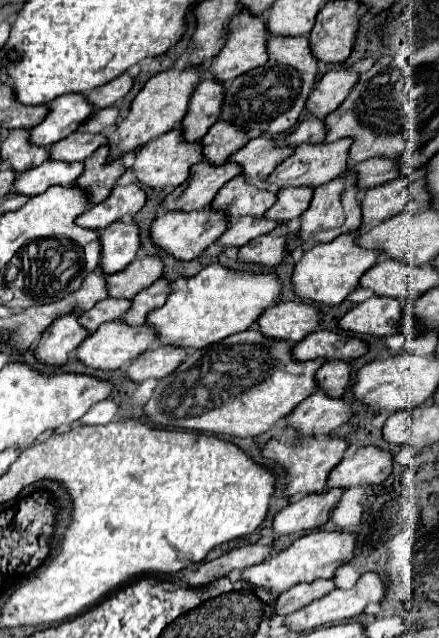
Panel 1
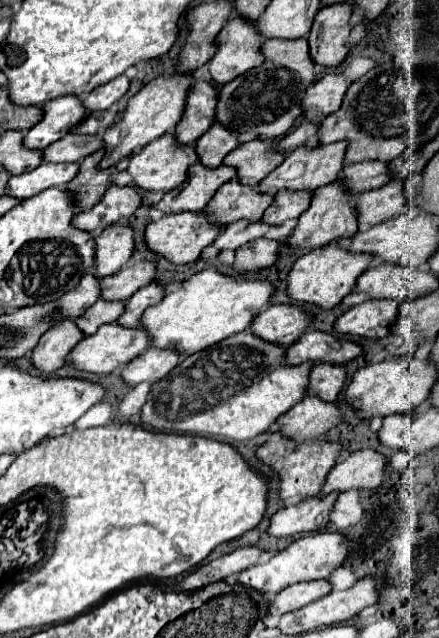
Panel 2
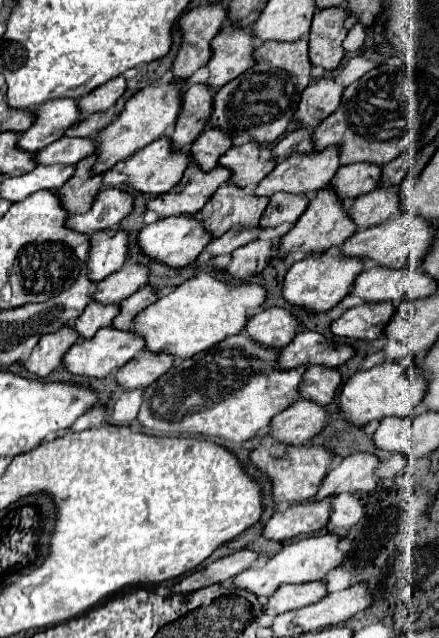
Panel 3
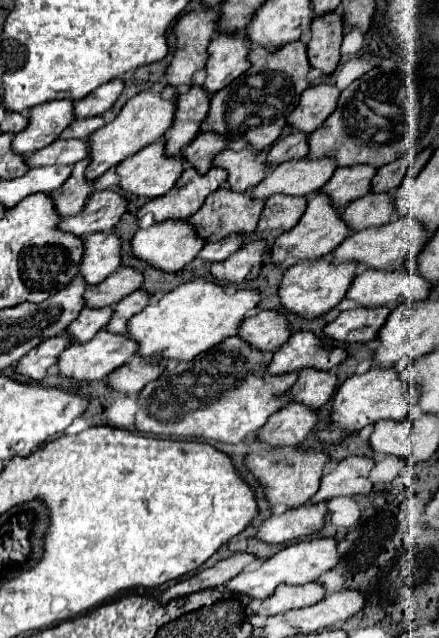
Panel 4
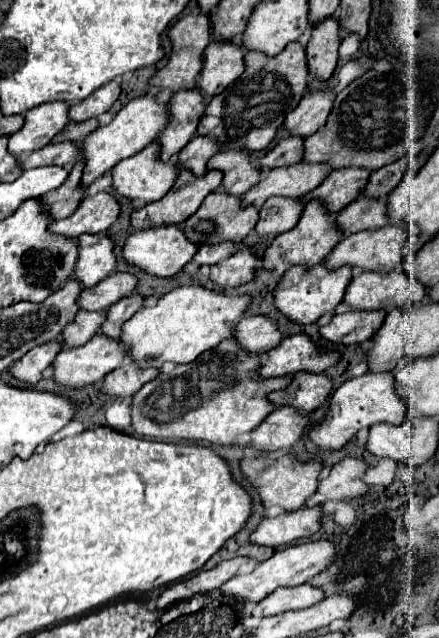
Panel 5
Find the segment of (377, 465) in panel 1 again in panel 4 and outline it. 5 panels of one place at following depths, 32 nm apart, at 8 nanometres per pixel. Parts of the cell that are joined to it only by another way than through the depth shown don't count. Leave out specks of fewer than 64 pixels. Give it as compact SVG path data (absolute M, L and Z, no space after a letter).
M348 456L340 460L330 474L326 474L320 482L320 490L308 500L308 504L326 502L338 496L358 496L368 494L372 484L368 480L368 472L372 470L374 462L364 456Z

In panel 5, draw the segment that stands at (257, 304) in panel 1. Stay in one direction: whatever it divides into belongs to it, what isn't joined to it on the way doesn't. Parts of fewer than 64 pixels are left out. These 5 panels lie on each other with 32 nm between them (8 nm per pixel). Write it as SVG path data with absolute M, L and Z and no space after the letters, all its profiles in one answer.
M180 286L154 304L142 306L130 320L122 324L120 344L124 344L126 354L140 368L162 368L162 362L186 364L196 360L202 352L214 348L226 338L232 338L232 328L240 318L244 318L246 306L252 300L248 296L218 294L204 286Z

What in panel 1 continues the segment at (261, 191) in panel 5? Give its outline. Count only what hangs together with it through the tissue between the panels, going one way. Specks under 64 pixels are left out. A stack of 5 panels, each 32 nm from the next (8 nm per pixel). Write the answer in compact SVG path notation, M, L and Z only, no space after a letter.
M344 138L344 140L336 140L336 142L330 142L330 144L300 144L292 156L288 156L274 172L272 176L266 178L266 184L268 184L268 190L276 188L286 188L286 186L292 186L292 188L300 188L300 186L310 186L310 188L318 188L330 180L334 180L336 176L342 176L342 172L346 172L346 158L348 158L348 148L350 148L352 140L350 138Z

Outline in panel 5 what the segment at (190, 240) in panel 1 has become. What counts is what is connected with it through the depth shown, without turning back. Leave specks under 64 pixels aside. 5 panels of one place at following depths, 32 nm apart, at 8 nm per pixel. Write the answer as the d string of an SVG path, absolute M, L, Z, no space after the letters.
M166 226L166 228L158 228L158 230L142 230L142 232L128 236L126 244L122 248L122 258L126 264L130 264L150 276L170 278L176 272L180 272L186 262L192 260L196 250L198 250L198 246L192 244L190 240L186 240L186 236L182 234L182 230L178 226Z

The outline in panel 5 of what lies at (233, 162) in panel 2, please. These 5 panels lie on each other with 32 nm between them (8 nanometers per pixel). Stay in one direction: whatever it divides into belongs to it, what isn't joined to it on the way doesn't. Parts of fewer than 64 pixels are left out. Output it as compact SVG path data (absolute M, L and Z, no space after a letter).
M218 152L208 160L208 170L220 170L224 174L224 180L220 184L220 190L232 196L242 196L248 188L258 184L262 172L256 168L254 158L250 152Z

